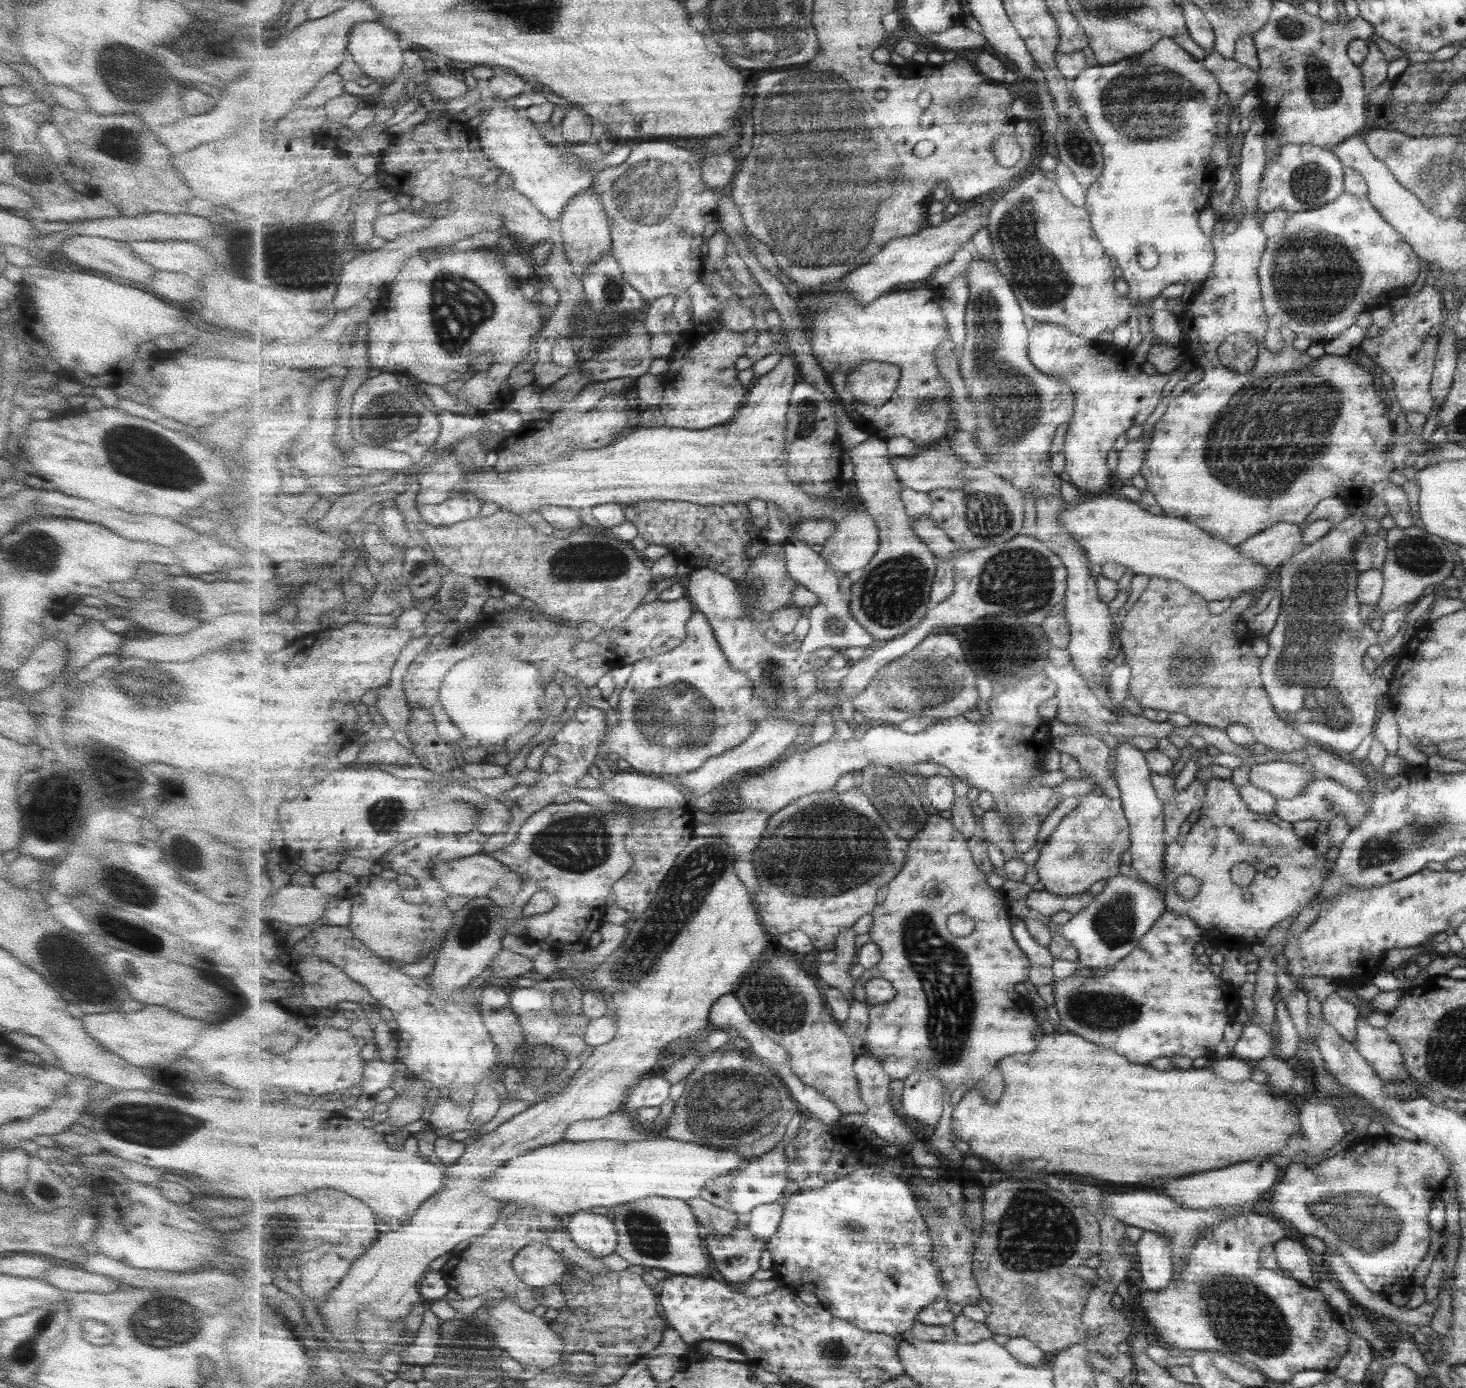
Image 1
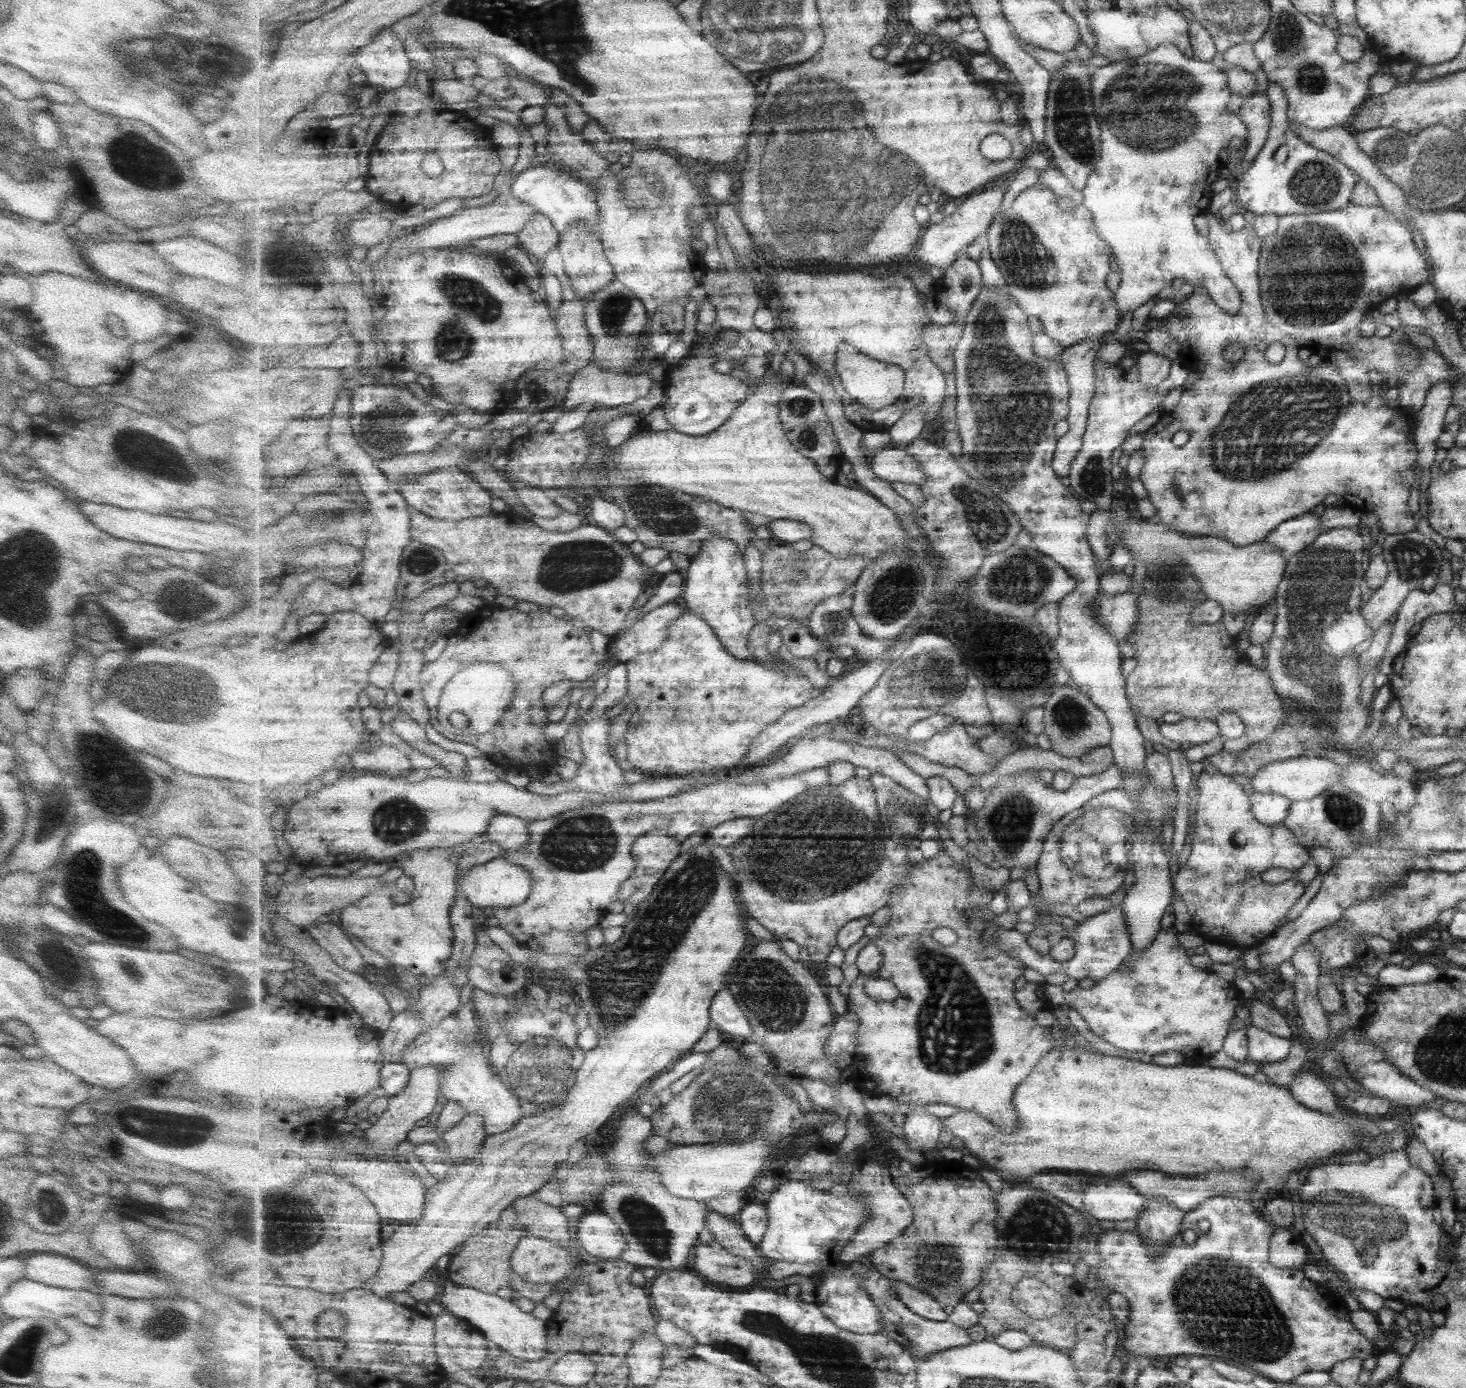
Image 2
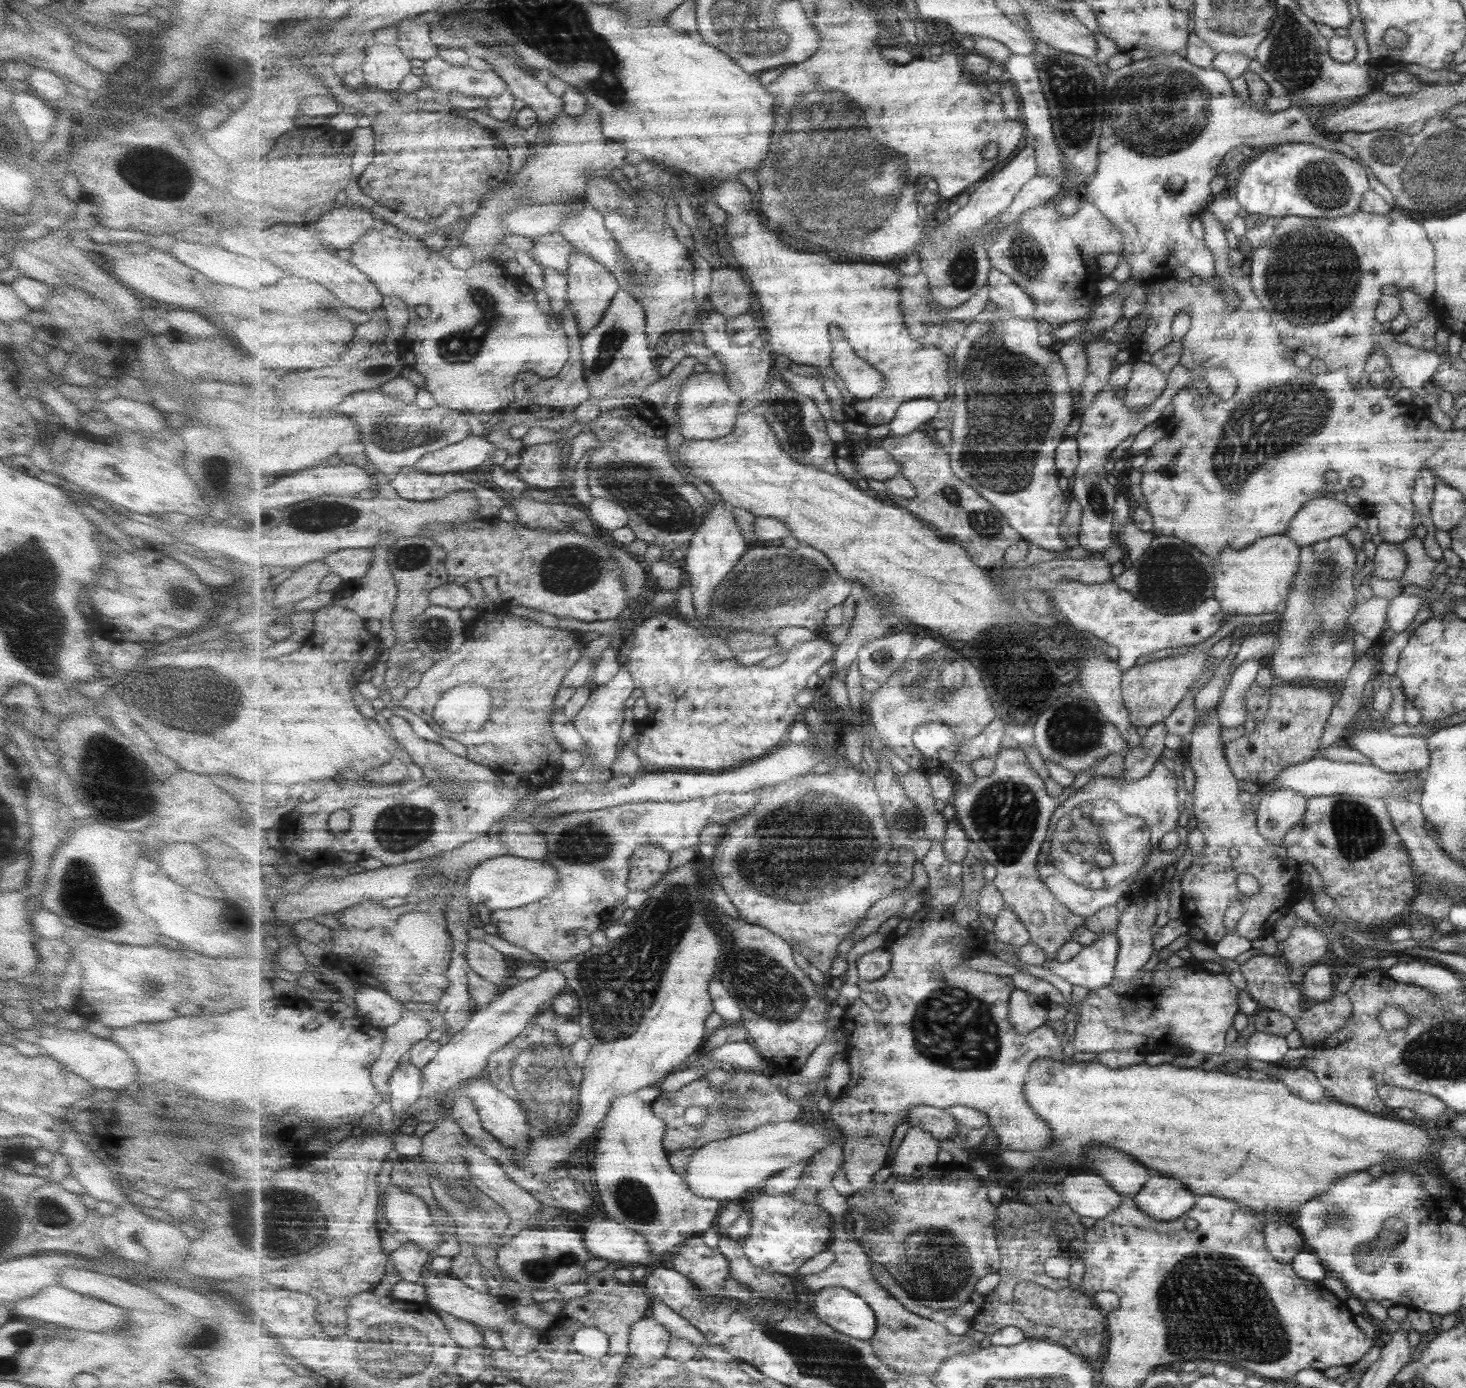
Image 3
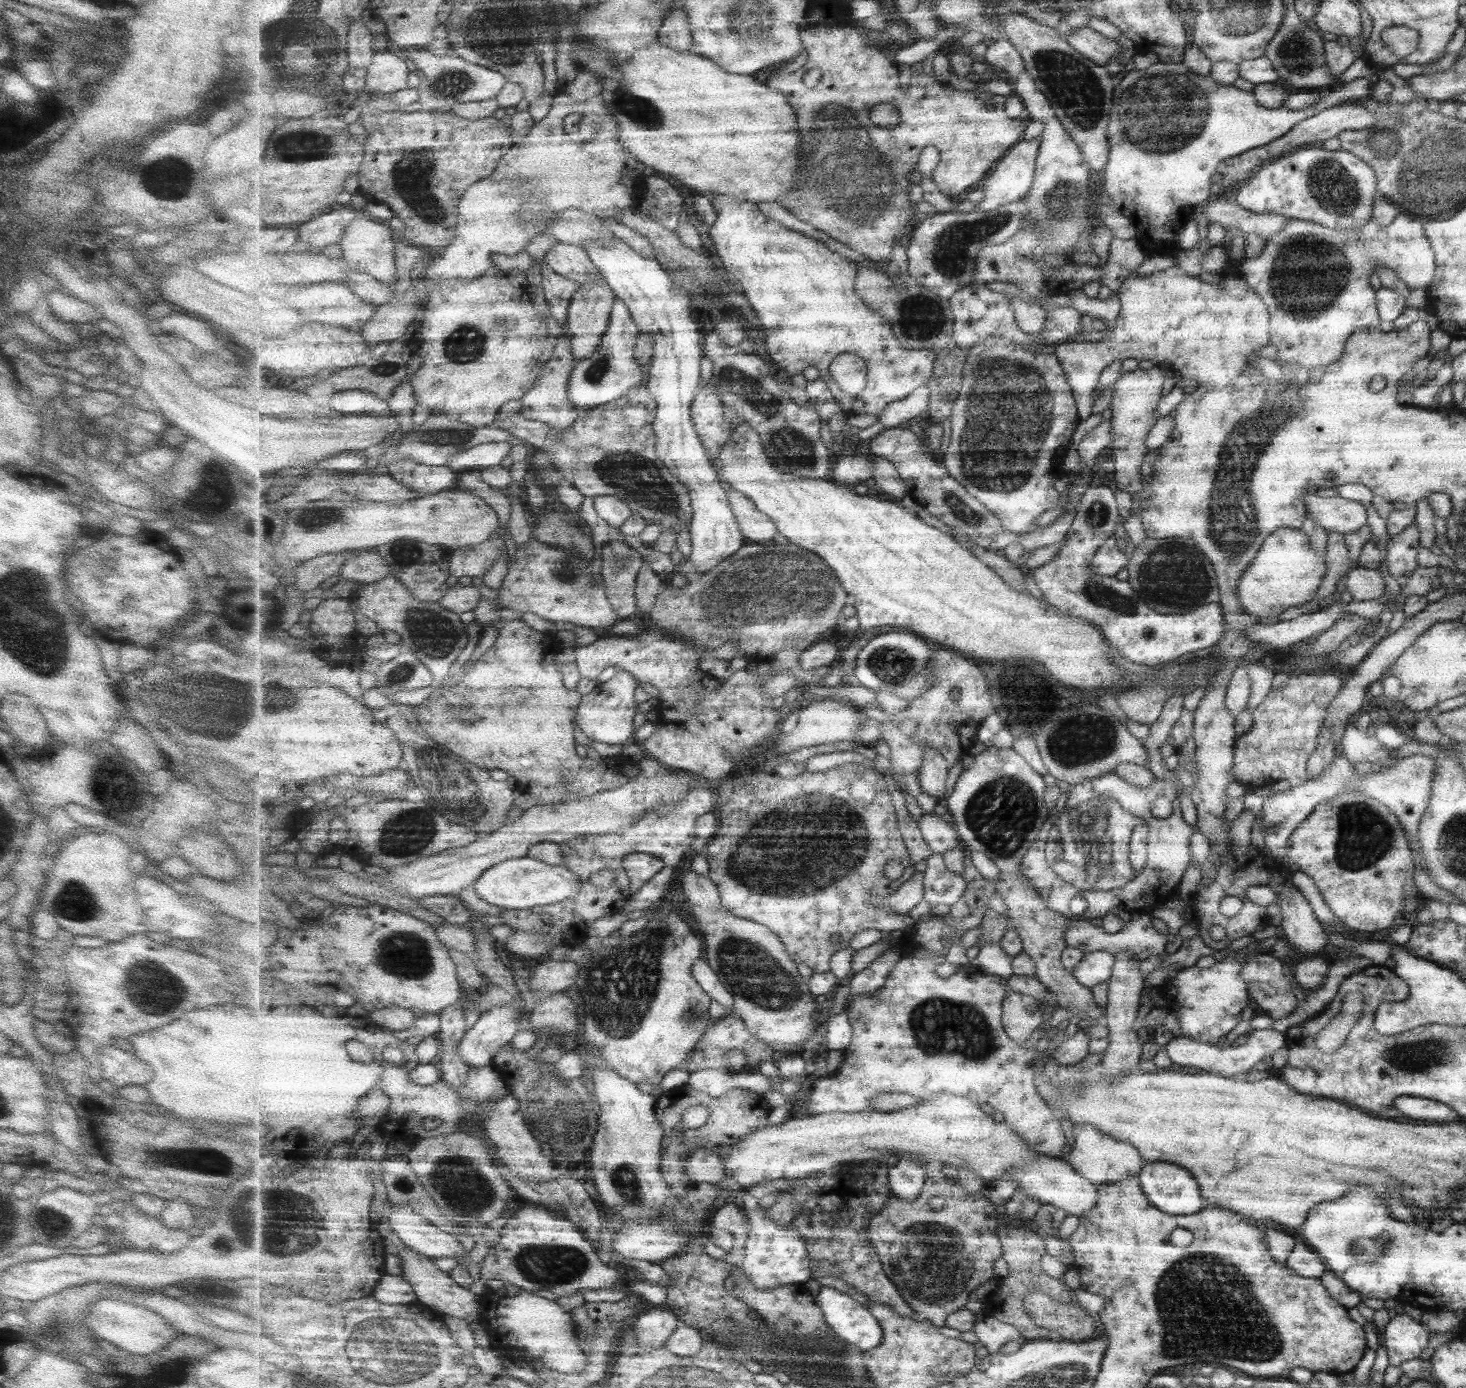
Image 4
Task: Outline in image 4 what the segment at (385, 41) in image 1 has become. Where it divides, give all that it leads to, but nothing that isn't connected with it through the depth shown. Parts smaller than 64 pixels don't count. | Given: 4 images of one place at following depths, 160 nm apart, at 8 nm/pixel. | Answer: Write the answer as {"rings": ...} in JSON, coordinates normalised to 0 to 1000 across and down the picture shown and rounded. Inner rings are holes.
{"rings":[[[259,37],[251,48],[248,68],[267,68],[278,63],[278,55],[281,52],[275,42],[265,37]]]}

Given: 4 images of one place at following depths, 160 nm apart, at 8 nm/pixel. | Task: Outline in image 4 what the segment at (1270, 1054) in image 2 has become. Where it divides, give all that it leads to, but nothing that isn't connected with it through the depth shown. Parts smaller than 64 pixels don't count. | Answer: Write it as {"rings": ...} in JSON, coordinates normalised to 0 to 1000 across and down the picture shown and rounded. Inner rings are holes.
{"rings":[[[867,741],[854,742],[850,748],[848,753],[842,752],[836,755],[830,755],[829,753],[812,749],[807,746],[800,747],[795,752],[793,756],[800,767],[812,768],[812,769],[817,769],[817,771],[821,771],[825,774],[843,777],[853,772],[855,767],[857,767],[859,764],[862,764],[863,761],[866,761],[870,756],[877,756],[877,746]]]}

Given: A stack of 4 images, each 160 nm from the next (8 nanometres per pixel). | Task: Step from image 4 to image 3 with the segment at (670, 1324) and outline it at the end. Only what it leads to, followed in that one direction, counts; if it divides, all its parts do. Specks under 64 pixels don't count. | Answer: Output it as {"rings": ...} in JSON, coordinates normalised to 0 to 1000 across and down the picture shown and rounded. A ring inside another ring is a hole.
{"rings":[[[445,948],[434,952],[430,960],[430,978],[439,983],[445,983],[454,978],[458,965],[457,958]]]}

